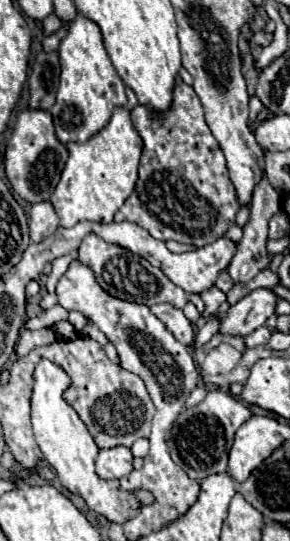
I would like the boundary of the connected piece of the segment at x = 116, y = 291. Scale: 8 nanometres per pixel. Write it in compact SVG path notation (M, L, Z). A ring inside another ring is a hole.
M91 234L83 240L83 244L79 248L79 260L83 260L83 264L87 264L95 272L99 286L105 292L111 292L111 296L115 296L115 298L145 304L145 306L167 302L175 308L183 308L187 304L187 294L179 286L175 286L159 268L151 266L141 256L127 252L125 248L119 248L115 244L107 244L103 238L99 238L95 234Z

